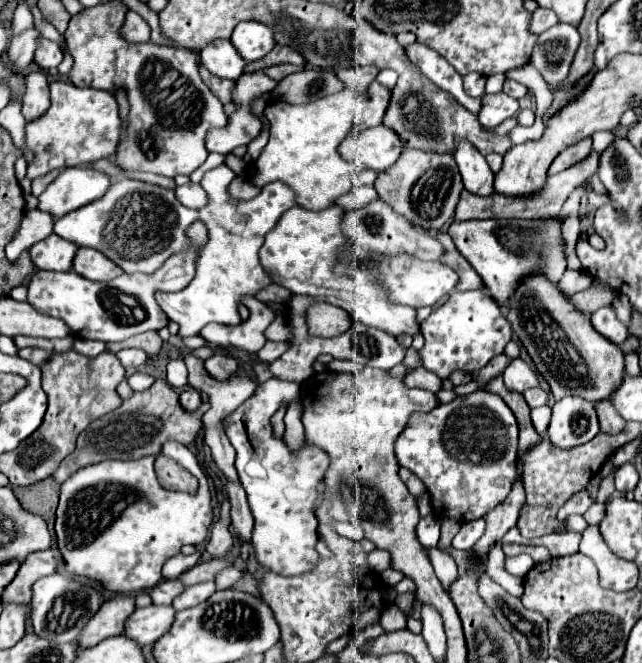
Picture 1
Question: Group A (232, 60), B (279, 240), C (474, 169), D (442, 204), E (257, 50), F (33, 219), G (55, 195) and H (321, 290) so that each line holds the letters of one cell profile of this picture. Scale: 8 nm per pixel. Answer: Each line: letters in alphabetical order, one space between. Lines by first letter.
A
B H
C
D
E
F
G

